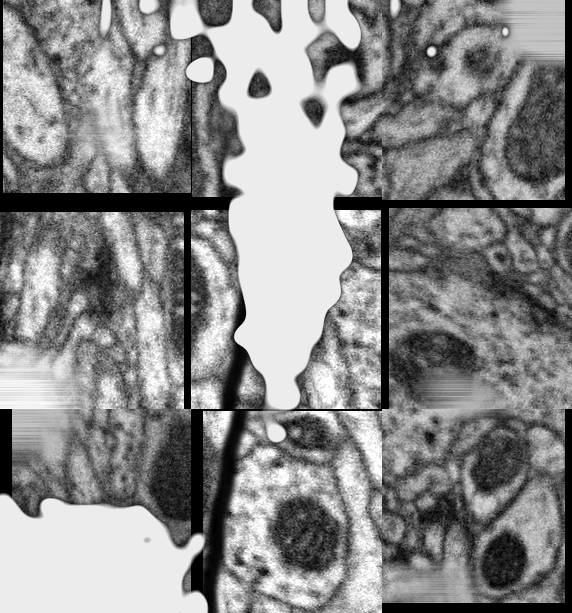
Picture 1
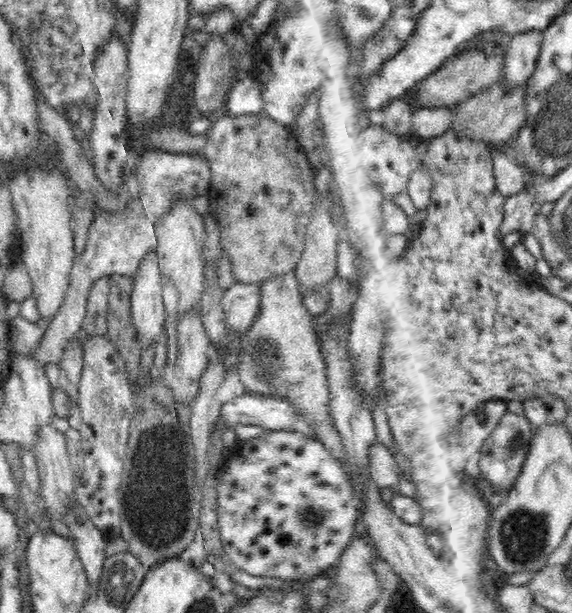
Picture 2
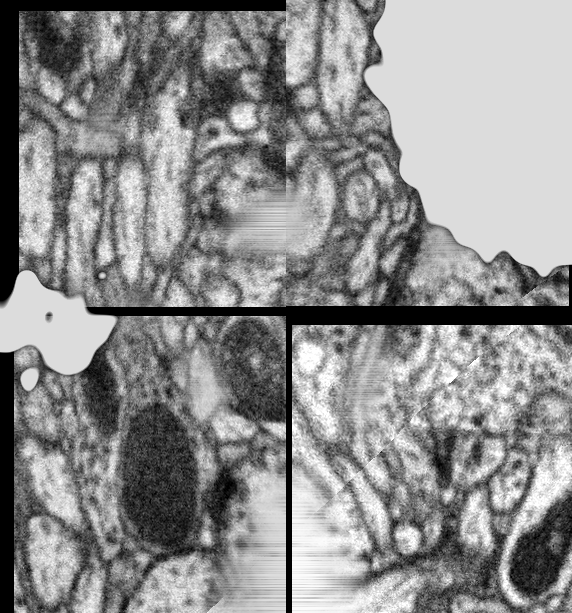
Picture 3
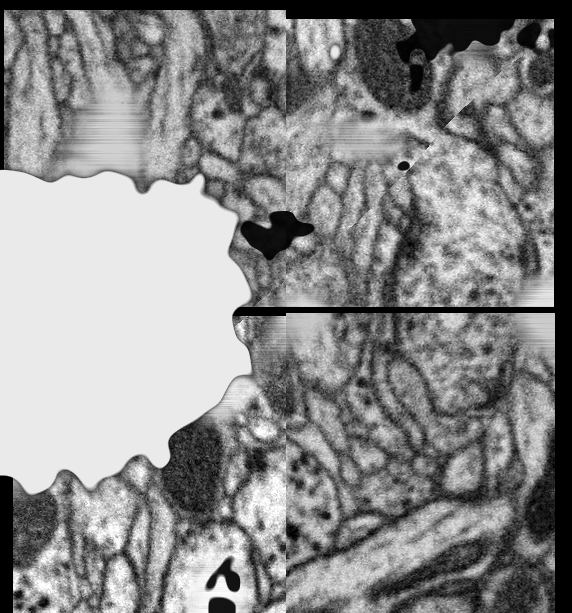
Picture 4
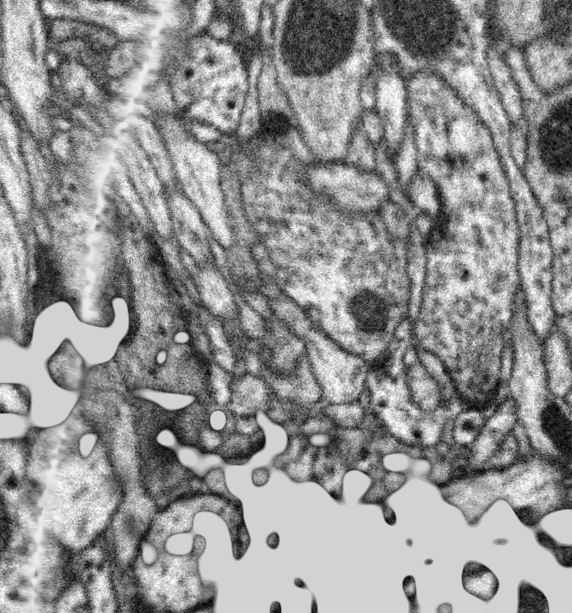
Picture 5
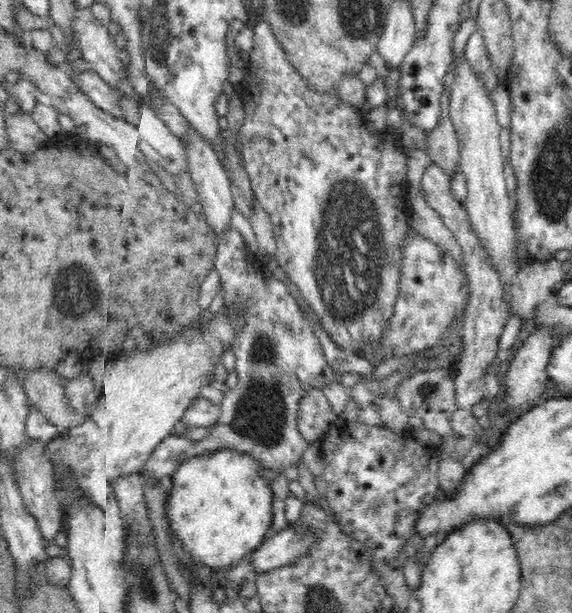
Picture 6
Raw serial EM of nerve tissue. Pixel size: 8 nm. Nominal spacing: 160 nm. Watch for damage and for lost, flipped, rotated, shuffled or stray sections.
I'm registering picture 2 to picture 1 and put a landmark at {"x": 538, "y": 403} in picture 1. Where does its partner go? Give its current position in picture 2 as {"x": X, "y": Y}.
{"x": 530, "y": 378}

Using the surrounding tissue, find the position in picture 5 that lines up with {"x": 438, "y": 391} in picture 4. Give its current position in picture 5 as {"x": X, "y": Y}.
{"x": 452, "y": 386}

